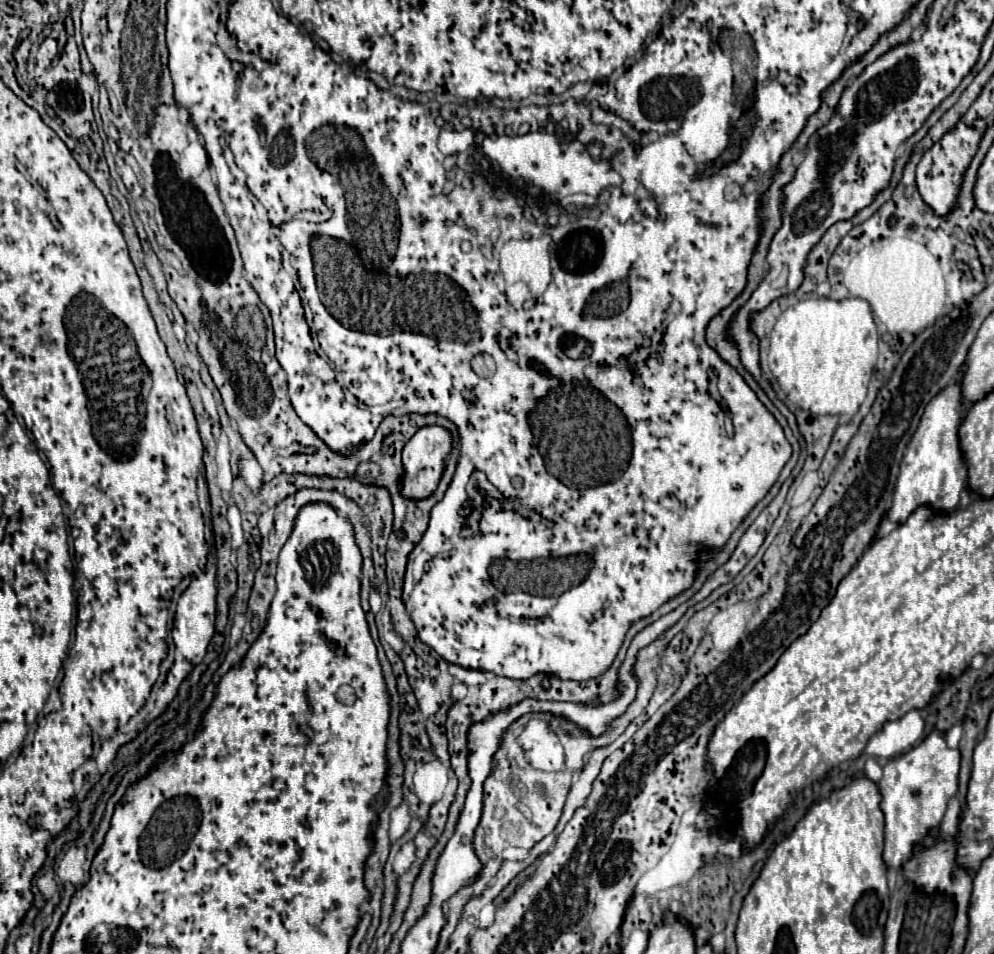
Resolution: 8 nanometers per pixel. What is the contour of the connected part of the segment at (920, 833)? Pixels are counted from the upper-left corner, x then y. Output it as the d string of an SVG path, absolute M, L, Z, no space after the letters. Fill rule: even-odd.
M931 731L917 747L891 759L883 767L879 781L881 789L881 811L885 815L885 851L883 859L887 865L903 865L913 851L913 843L921 841L931 845L931 831L939 827L947 801L957 793L959 775L959 751L945 745L941 731Z

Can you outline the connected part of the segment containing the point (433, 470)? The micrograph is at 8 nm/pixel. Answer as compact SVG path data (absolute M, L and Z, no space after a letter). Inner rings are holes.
M437 425L423 427L411 437L411 441L403 449L403 467L405 467L403 495L407 499L425 499L437 489L437 483L445 469L445 457L449 455L449 451L451 451L451 435L443 427Z

